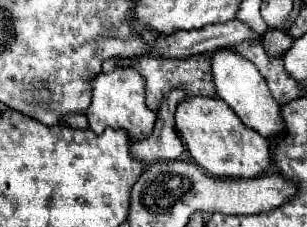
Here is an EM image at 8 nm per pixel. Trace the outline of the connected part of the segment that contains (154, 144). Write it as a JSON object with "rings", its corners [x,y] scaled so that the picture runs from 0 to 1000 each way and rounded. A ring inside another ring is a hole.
{"rings":[[[554,405],[541,441],[521,467],[521,511],[508,529],[508,555],[495,590],[476,617],[436,626],[423,652],[430,696],[456,714],[515,714],[515,705],[573,705],[586,696],[599,643],[567,581],[567,546],[554,546],[554,520],[567,520],[567,485],[580,449],[593,449],[606,423],[580,405]]]}

